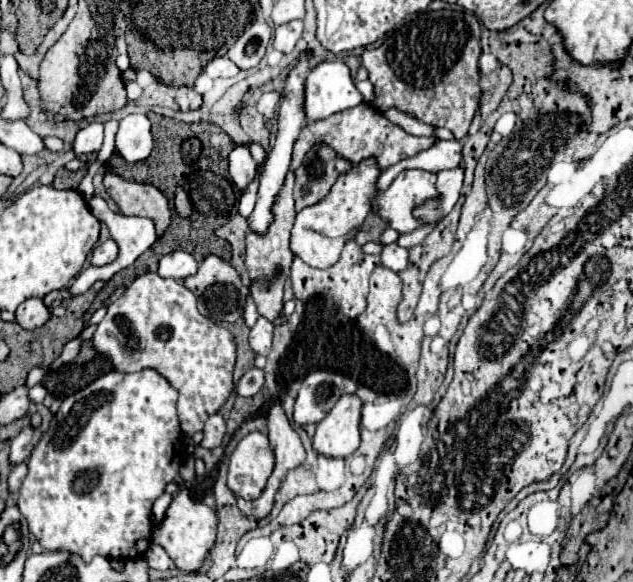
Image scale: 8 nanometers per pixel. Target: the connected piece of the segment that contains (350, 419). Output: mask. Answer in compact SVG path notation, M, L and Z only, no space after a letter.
M343 394L333 410L317 424L313 448L331 458L347 458L361 440L361 400L357 394Z

